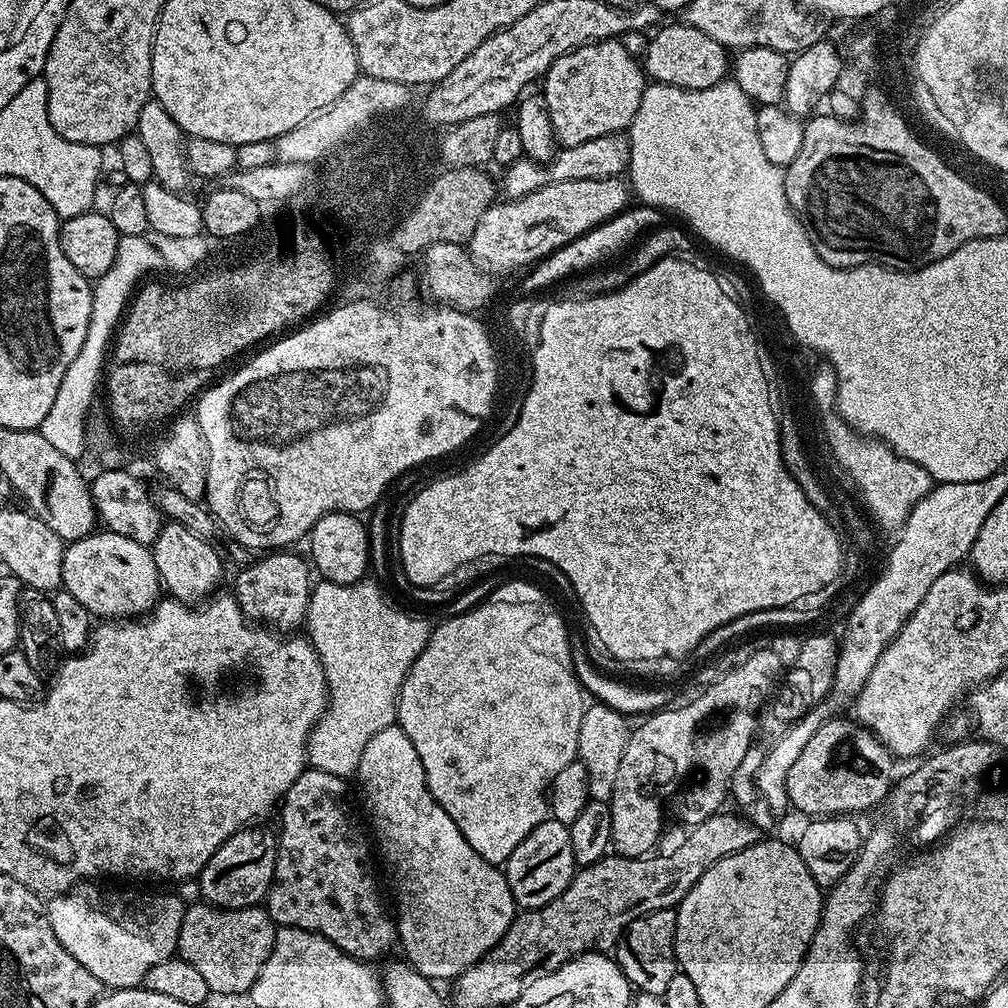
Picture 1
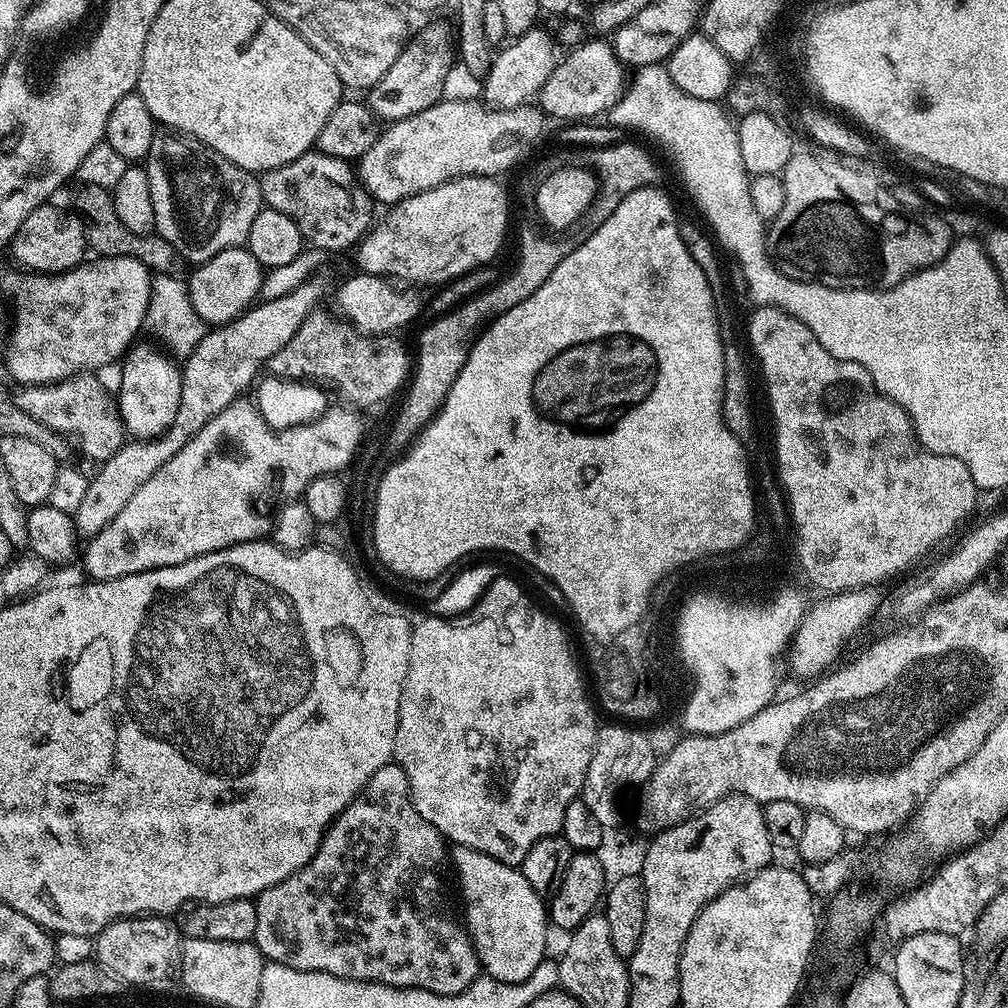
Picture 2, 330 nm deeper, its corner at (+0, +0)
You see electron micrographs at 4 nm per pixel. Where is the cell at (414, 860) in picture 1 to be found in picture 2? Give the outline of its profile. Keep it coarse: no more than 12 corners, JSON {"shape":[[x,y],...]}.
{"shape":[[453,847],[481,969],[521,984],[546,958],[545,897],[519,867]]}

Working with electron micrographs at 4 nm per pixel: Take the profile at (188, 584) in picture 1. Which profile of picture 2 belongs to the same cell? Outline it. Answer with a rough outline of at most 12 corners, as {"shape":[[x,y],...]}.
{"shape":[[133,343],[120,368],[125,433],[155,440],[174,422],[182,368]]}

